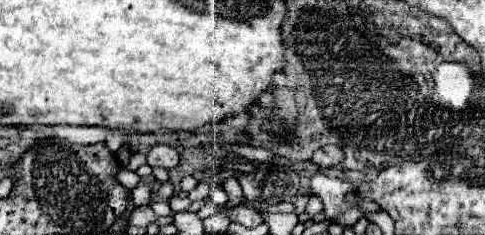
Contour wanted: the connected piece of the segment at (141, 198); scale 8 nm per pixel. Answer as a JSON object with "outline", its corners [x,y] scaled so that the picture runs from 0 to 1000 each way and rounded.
{"outline":[[[295,753],[291,766],[291,783],[278,800],[278,809],[270,809],[270,826],[274,826],[274,860],[278,860],[278,877],[295,877],[295,868],[307,868],[307,826],[311,826],[311,783],[315,783],[322,762]]]}

